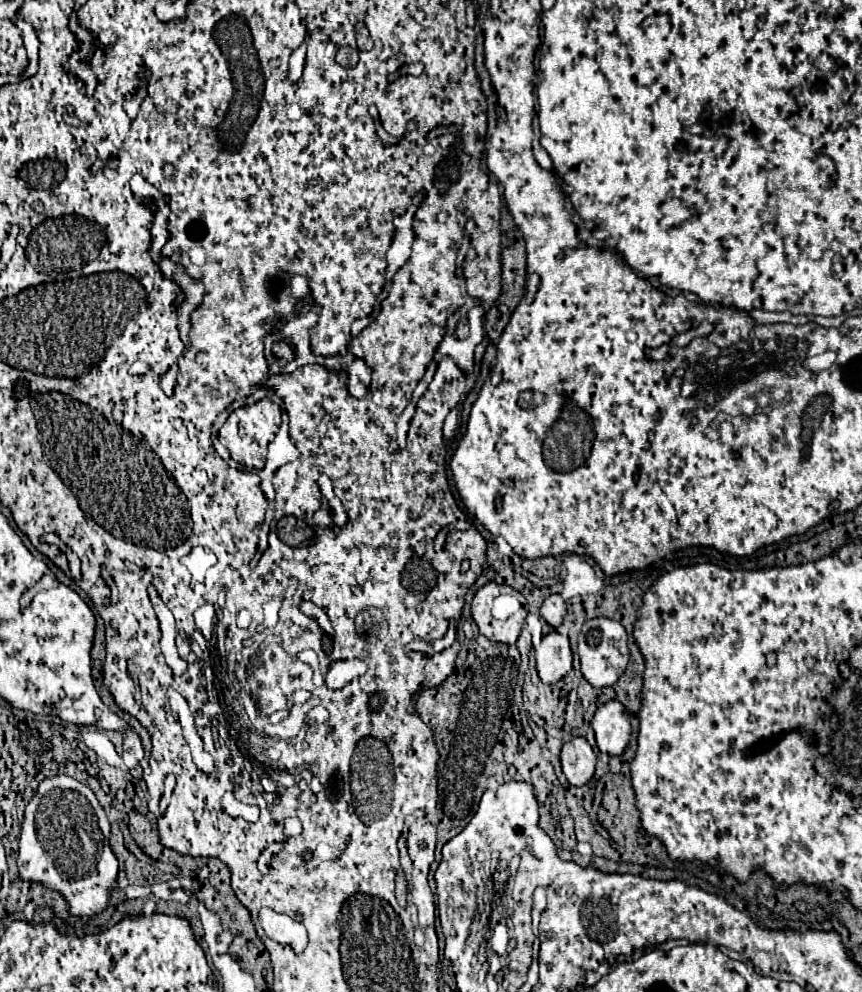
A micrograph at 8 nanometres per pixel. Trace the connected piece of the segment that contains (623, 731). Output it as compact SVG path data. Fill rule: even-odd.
M608 701L598 707L592 719L600 753L620 755L630 741L630 717L620 701Z

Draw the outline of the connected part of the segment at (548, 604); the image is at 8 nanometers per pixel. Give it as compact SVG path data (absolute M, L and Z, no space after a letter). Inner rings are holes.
M550 595L540 607L540 615L556 629L566 615L566 601L560 595Z

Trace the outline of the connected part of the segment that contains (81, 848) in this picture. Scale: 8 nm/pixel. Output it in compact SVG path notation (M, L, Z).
M68 775L46 777L38 785L34 797L24 809L18 855L20 877L26 881L38 881L50 889L60 891L68 899L72 915L96 915L108 905L108 891L118 875L118 859L110 849L108 837L110 837L108 817L100 807L96 795L86 785Z

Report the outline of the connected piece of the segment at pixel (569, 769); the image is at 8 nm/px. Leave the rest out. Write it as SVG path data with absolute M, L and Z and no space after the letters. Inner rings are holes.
M574 737L572 741L564 743L560 759L562 771L570 785L580 787L592 779L596 767L596 753L592 751L590 743L584 737Z

